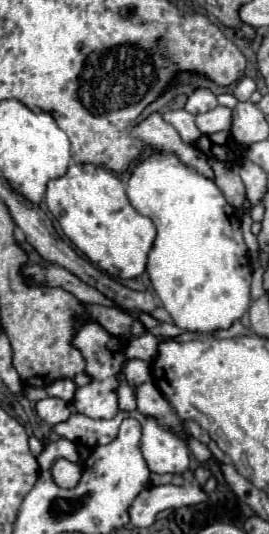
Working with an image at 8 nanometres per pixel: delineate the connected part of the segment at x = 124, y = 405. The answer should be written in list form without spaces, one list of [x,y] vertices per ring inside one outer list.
[[[125,382],[119,386],[117,394],[119,394],[119,408],[121,408],[121,410],[131,412],[131,410],[137,408],[137,404],[135,404],[135,396],[133,396],[133,390],[131,390]]]

